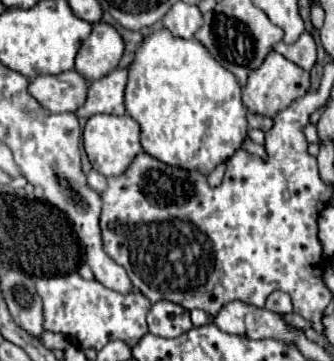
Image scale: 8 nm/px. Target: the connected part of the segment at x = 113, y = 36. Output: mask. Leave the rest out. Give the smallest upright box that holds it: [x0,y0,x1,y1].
[75,23,123,81]

